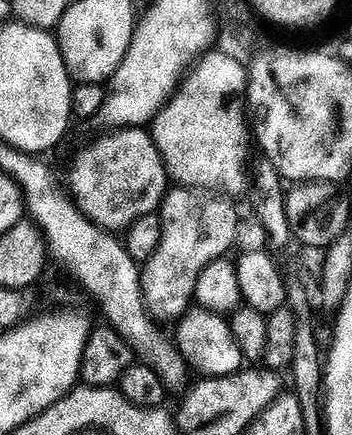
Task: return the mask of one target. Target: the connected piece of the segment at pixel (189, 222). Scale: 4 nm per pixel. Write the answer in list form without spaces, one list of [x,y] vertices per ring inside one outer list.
[[[175,187],[164,197],[161,206],[161,216],[163,219],[163,234],[161,243],[157,247],[154,255],[148,259],[141,269],[141,284],[143,287],[142,308],[147,308],[147,313],[155,321],[178,322],[180,317],[187,314],[187,310],[192,308],[197,291],[197,279],[201,279],[201,271],[209,267],[209,263],[226,258],[227,253],[237,245],[239,227],[241,224],[240,210],[234,209],[232,202],[227,199],[208,199],[198,192],[186,187]]]

